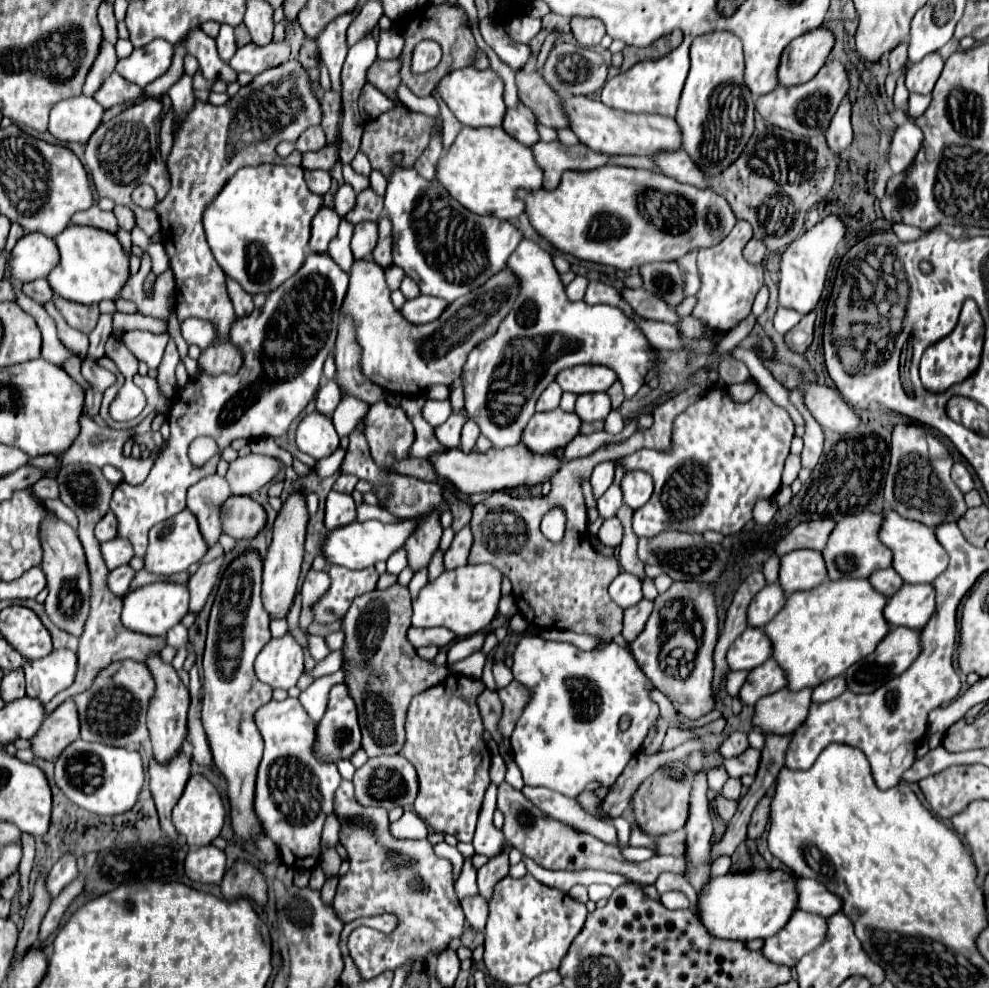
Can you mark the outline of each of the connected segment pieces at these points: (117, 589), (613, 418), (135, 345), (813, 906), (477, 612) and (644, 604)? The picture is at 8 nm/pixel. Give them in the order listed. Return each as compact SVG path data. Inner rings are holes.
M122 565L118 569L114 569L108 577L108 587L112 589L112 593L116 593L118 597L124 597L128 593L128 587L130 587L130 581L134 579L136 571L130 567L130 565Z
M612 409L605 422L605 431L613 435L620 434L625 425L623 418L615 409Z
M128 331L124 339L126 347L138 358L144 361L150 369L156 369L162 361L164 347L168 343L168 335L154 335L150 331Z
M796 879L796 893L798 893L798 909L830 917L832 913L840 911L840 899L834 897L834 893L826 891L818 881L814 879Z
M464 565L452 571L444 571L438 579L420 589L412 601L411 625L414 627L446 627L456 637L468 637L478 633L496 617L500 601L502 573L492 565Z
M642 599L638 605L632 605L630 609L624 611L624 629L622 629L622 637L632 643L644 629L644 623L648 621L652 613L652 601Z

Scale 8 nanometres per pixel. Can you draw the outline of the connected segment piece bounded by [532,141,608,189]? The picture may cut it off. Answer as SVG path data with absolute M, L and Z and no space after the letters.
M558 141L554 143L536 143L532 147L538 165L544 171L544 187L556 189L564 171L594 171L608 165L608 157L594 153L586 145L566 147Z

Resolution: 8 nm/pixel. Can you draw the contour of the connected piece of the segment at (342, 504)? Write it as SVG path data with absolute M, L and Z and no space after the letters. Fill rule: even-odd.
M330 491L326 499L326 517L324 525L328 531L338 529L340 525L348 525L356 519L356 503L350 495Z

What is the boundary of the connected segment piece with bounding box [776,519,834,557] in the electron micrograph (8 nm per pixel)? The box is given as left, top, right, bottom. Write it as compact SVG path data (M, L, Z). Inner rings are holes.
M824 519L824 521L808 521L808 523L800 523L798 527L794 527L776 547L776 553L782 557L794 549L814 549L814 551L822 551L826 547L828 535L834 529L834 521Z

